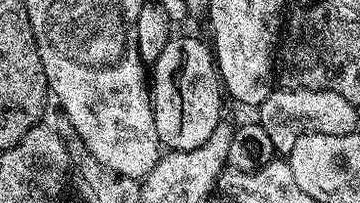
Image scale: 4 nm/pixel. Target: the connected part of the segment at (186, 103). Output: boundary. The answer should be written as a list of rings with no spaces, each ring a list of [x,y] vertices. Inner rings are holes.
[[[171,37],[164,52],[160,52],[158,62],[166,66],[168,73],[174,77],[174,90],[178,93],[178,134],[187,147],[199,146],[216,132],[219,122],[223,121],[222,98],[224,87],[218,76],[214,61],[214,51],[198,38]]]

